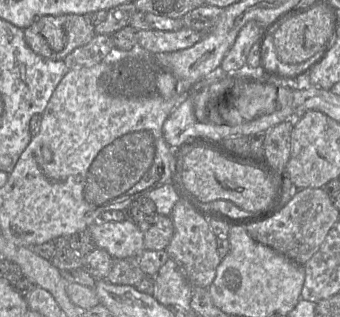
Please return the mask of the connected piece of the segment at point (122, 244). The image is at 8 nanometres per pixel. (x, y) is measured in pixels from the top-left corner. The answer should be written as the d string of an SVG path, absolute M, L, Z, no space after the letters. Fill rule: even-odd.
M129 218L119 222L98 220L87 230L97 248L106 250L113 259L139 258L145 250L143 232L138 224Z

